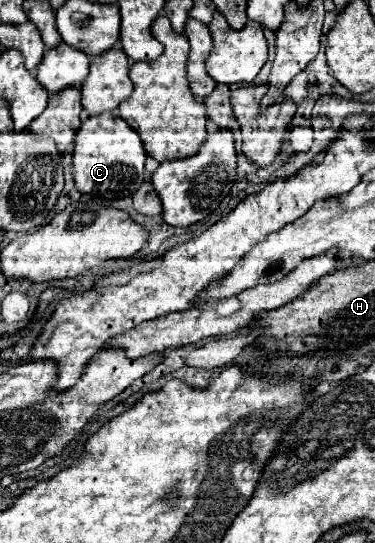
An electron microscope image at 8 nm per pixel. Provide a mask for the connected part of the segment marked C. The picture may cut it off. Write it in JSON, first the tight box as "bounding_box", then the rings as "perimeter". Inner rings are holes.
{"bounding_box":[72,111,146,199],"perimeter":[[[116,111],[92,115],[82,123],[76,135],[76,149],[72,155],[76,189],[102,199],[120,199],[132,195],[144,181],[144,161],[146,151],[140,135],[134,133],[134,129]]]}

